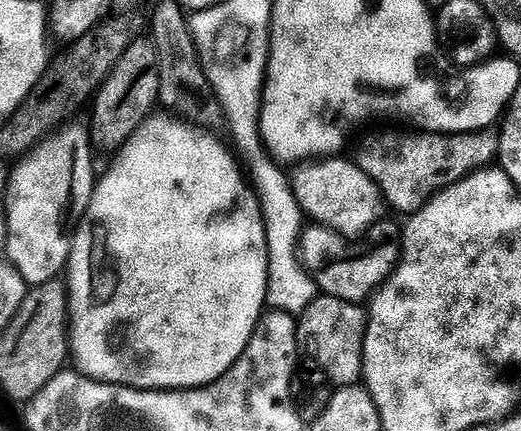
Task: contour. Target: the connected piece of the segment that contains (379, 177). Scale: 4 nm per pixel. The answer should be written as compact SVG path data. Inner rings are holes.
M435 132L436 134L382 134L371 140L367 146L358 150L357 166L365 172L372 181L379 186L385 198L386 205L391 211L399 210L403 216L409 216L425 206L436 194L436 188L447 190L461 178L468 178L471 174L487 169L498 157L498 140L493 133L465 133L451 134Z

